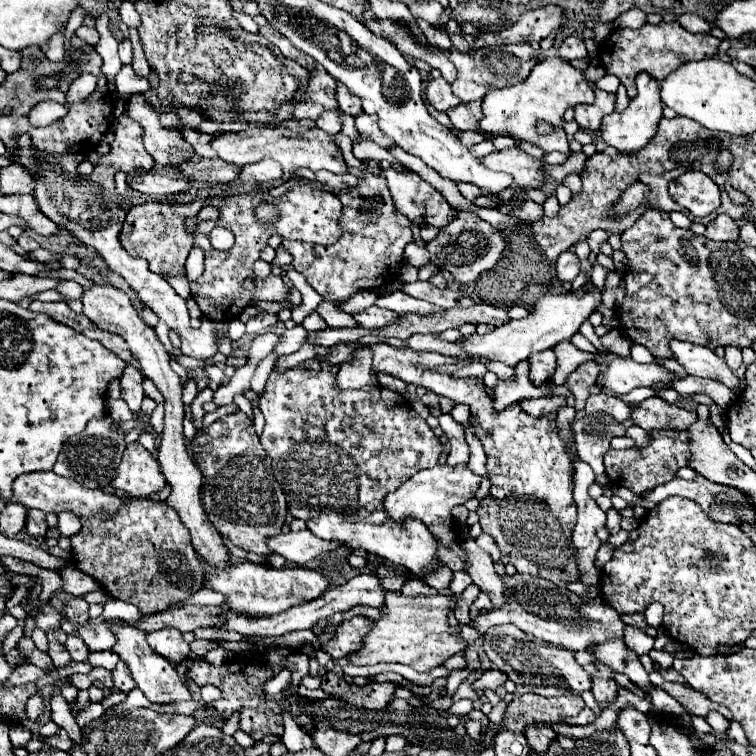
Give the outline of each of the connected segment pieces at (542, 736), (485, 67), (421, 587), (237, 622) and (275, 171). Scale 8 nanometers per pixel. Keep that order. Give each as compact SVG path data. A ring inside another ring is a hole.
M530 724L526 730L526 740L530 744L530 748L538 754L544 754L552 742L552 736L556 734L552 728L548 728L546 724Z
M518 44L518 46L512 46L512 50L506 50L506 52L498 50L498 52L488 52L488 54L484 50L478 50L474 54L460 54L460 52L452 50L450 60L458 70L458 76L456 76L454 84L452 84L452 92L462 102L482 100L488 94L488 90L502 88L502 86L512 86L512 84L518 84L518 82L526 80L530 70L538 62L536 52L534 52L534 48L530 44Z
M412 578L412 580L408 580L408 584L404 584L404 588L402 588L400 592L404 592L406 596L418 596L418 594L432 596L432 594L436 594L436 590L430 588L422 578Z
M358 574L358 576L350 578L346 584L336 586L332 590L326 590L320 598L310 600L308 604L290 608L288 612L280 612L280 614L270 616L270 618L254 620L254 618L244 618L244 616L230 614L228 616L228 624L224 624L222 630L234 630L234 632L240 632L242 636L260 636L260 638L282 636L282 634L294 632L294 630L314 628L320 620L326 620L326 618L330 618L336 612L346 612L346 610L350 610L354 606L376 606L376 608L380 608L380 604L384 604L382 598L384 598L384 588L380 588L380 580L376 580L376 576L372 576L372 574Z
M260 160L254 164L246 164L240 172L242 182L270 182L270 180L278 180L282 176L284 176L284 172L282 172L280 164L276 164L274 160Z

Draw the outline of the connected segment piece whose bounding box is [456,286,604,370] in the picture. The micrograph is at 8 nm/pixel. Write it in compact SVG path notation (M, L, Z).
M592 286L590 290L574 290L574 292L566 292L566 294L550 294L548 292L548 294L540 296L540 300L536 300L532 304L532 312L526 318L510 320L510 322L494 328L494 332L490 332L486 336L472 334L466 340L458 342L472 358L466 358L466 360L456 358L456 370L470 364L474 358L478 360L480 356L486 356L488 360L504 362L508 366L516 366L518 362L528 360L530 354L554 348L558 342L570 340L570 336L580 330L582 322L588 320L592 312L596 312L596 308L602 302L602 292L604 292L604 288Z

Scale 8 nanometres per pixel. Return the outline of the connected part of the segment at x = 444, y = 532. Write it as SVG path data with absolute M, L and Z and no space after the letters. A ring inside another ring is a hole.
M438 464L436 468L420 470L414 474L410 480L406 480L398 490L390 492L384 500L386 512L394 520L402 520L408 516L416 516L426 524L426 528L442 542L442 544L452 544L456 540L454 534L454 518L452 518L452 508L458 504L464 504L466 500L474 498L476 490L480 488L482 478L476 476L468 466L450 466L450 464Z

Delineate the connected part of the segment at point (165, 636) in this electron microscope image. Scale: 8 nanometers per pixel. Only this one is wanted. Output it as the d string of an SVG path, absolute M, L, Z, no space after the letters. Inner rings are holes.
M176 628L156 630L148 634L146 640L152 650L156 650L160 656L164 656L168 662L174 662L174 664L182 662L190 652L190 646L184 642L182 632L176 632Z

